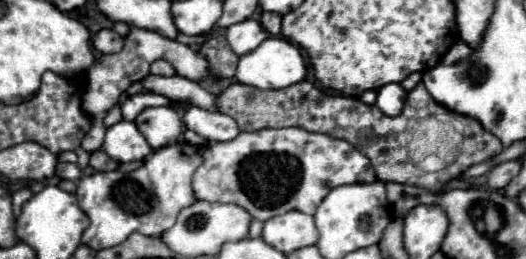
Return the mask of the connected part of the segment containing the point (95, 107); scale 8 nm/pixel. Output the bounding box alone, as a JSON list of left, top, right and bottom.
[82,26,210,152]

